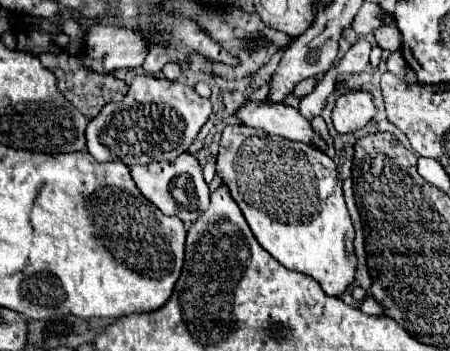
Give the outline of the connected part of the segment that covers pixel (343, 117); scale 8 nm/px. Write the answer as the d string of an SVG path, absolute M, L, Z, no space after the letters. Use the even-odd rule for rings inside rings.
M357 90L341 96L333 108L333 126L339 134L349 134L365 128L377 114L373 94Z

